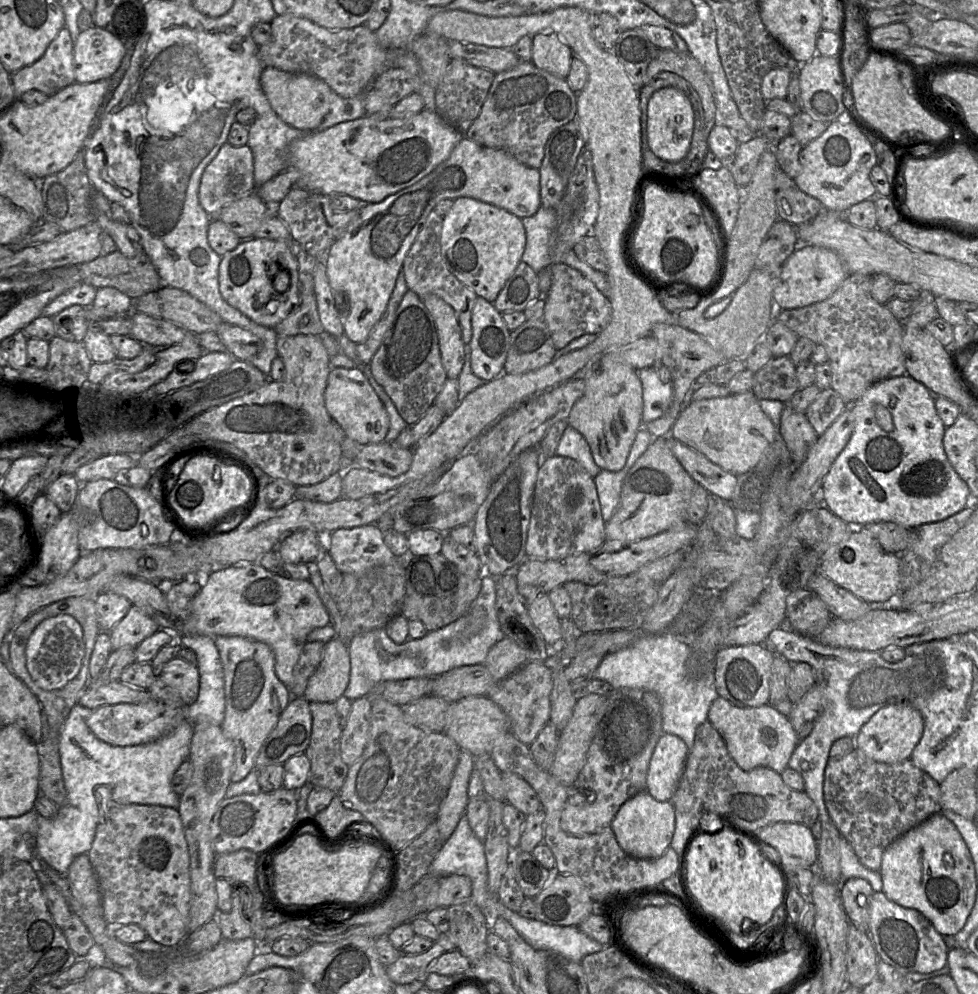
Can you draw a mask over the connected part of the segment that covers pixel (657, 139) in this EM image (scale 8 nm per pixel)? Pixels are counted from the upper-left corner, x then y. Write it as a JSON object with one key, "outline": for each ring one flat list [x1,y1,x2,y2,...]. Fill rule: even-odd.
{"outline":[[664,87,653,93,648,102,647,133,651,151,667,162,682,160,690,149,694,131,694,110,689,98,675,87]]}

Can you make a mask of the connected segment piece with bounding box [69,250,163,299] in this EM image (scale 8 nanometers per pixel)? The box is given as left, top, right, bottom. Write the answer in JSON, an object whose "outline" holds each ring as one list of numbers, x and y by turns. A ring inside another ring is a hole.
{"outline":[[117,250,109,255,101,255,93,261,69,266,75,266,78,269,82,283,89,284,96,289,104,287,116,288,132,299,138,299,163,286,159,273,147,254,130,258]]}

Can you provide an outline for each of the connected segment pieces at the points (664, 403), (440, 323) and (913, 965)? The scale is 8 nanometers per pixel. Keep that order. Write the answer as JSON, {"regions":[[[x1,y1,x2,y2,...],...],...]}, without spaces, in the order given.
{"regions":[[[656,367,638,370,642,385,642,422,643,425,662,417,669,409,673,386,661,382]],[[428,294,422,300,436,326,441,361,446,375,450,379,456,379,464,364,465,343,455,311,435,294]],[[874,892,870,906,869,935,880,960,902,974,931,973,947,964,949,948,944,937,918,910,902,907,882,892]]]}

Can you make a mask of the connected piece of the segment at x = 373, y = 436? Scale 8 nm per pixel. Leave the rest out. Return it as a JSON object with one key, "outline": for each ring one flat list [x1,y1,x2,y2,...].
{"outline":[[332,368,327,380,324,401,329,415,342,428,346,437,361,445,385,441,390,428,389,414,360,368]]}

